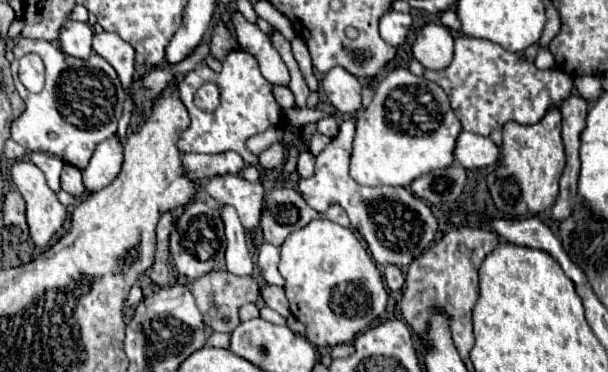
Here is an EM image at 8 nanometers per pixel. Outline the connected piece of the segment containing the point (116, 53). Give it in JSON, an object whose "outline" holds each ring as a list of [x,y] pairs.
{"outline":[[[103,31],[93,35],[93,51],[99,53],[103,59],[107,59],[115,67],[123,87],[127,89],[129,81],[133,79],[133,65],[135,65],[133,47],[121,37],[117,37],[117,33]]]}

